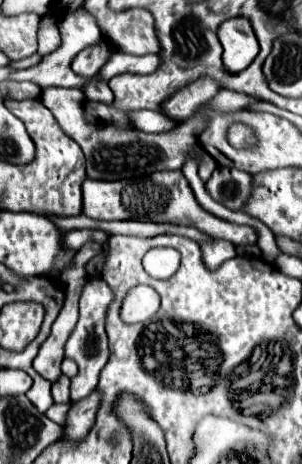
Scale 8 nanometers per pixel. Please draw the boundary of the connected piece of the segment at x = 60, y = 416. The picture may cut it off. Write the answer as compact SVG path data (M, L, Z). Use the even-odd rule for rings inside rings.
M55 403L53 407L49 407L49 411L45 413L51 421L55 421L55 423L59 423L59 425L65 425L65 421L67 421L67 413L69 413L69 407L71 407L71 403Z

